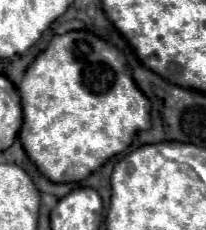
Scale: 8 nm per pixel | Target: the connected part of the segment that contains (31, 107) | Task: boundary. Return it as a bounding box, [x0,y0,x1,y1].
[18,31,150,183]

